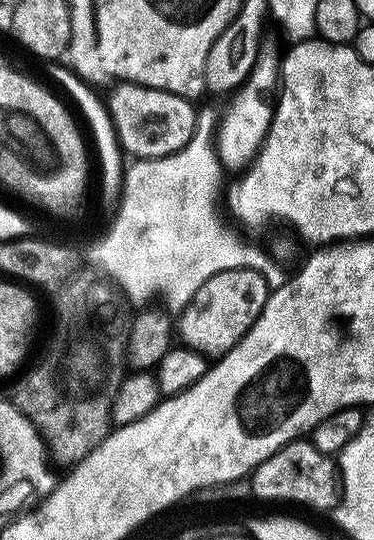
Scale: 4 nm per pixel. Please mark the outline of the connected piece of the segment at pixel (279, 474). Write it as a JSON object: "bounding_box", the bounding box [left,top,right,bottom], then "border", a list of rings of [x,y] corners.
{"bounding_box":[249,439,341,509],"border":[[[309,439],[291,441],[262,461],[249,477],[249,489],[263,501],[296,501],[311,509],[336,508],[341,497],[341,477],[334,456],[320,451]]]}

